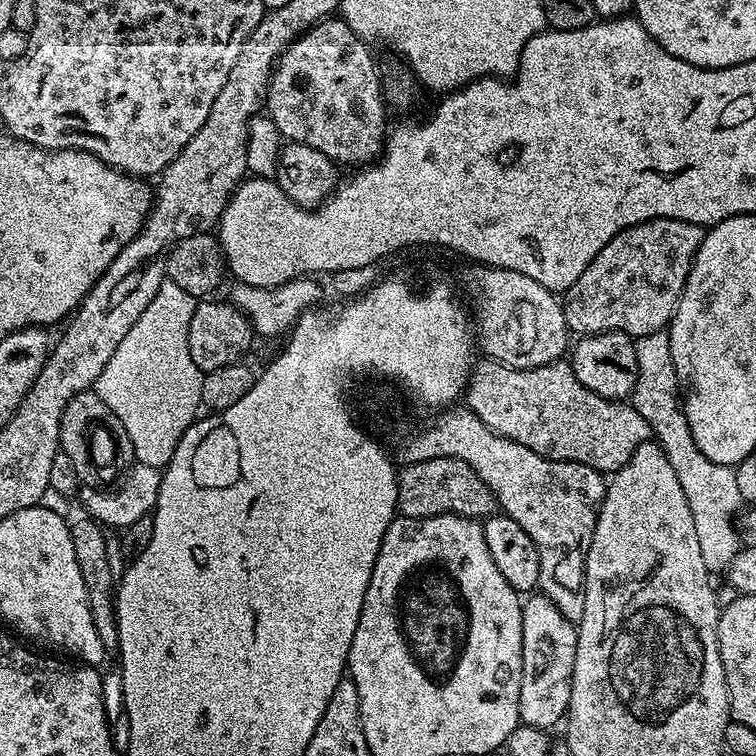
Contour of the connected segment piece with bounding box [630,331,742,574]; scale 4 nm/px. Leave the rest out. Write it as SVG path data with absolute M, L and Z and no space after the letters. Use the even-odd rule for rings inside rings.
M667 331L639 337L636 340L636 357L638 378L630 403L638 410L638 414L642 414L642 418L646 418L646 422L652 428L652 436L664 449L670 466L674 466L674 474L678 474L678 482L682 482L682 494L686 494L690 514L694 517L694 534L698 534L702 562L706 562L709 573L723 573L732 565L742 547L740 536L736 533L736 524L732 521L736 511L738 516L742 508L735 467L710 462L710 458L706 458L706 454L698 450L690 434L688 419L684 417L684 409L677 396L676 367L670 354L670 338Z

